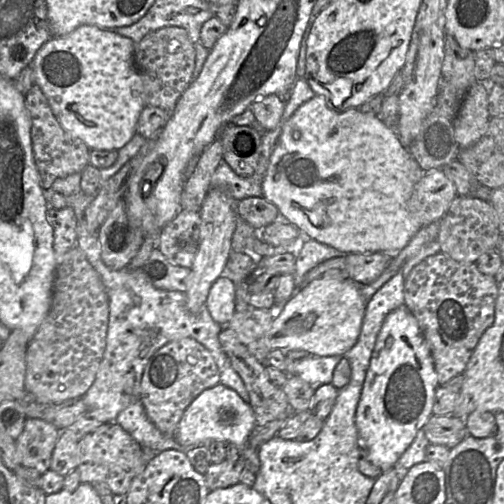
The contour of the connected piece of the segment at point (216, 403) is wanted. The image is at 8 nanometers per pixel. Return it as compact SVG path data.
M218 383L201 392L185 409L174 434L175 440L184 447L207 446L211 442L233 444L239 450L245 450L246 468L257 474L260 468L258 451L246 448L248 438L256 427L254 412L249 403L239 394Z

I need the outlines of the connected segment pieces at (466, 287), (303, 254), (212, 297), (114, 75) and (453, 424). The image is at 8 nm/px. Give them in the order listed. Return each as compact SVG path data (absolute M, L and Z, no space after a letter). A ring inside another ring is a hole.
M442 252L428 256L409 273L404 284L404 305L417 319L430 348L439 386L464 373L479 339L494 322L498 289L495 276L481 273L476 263L460 263Z
M305 236L305 243L296 262L295 288L302 286L306 274L320 263L344 255L340 250Z
M220 276L212 285L206 308L215 322L226 326L235 313L235 283L226 276Z
M81 25L66 36L51 37L37 51L30 65L35 73L35 84L40 87L60 125L73 137L80 139L90 150L116 150L125 146L136 133L136 124L142 109L146 106L144 101L144 88L142 79L134 62L135 43L113 30L100 28L95 25Z
M431 415L423 431L430 444L448 449L458 445L468 435L465 422L457 416Z

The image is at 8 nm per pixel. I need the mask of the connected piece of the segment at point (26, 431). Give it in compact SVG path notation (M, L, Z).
M26 418L24 428L16 439L21 465L35 469L41 475L49 470L59 434L55 426L44 420Z

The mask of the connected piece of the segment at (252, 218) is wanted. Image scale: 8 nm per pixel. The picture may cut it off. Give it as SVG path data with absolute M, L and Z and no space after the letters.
M249 197L237 202L237 214L255 230L262 230L275 222L279 216L278 208L262 197Z

